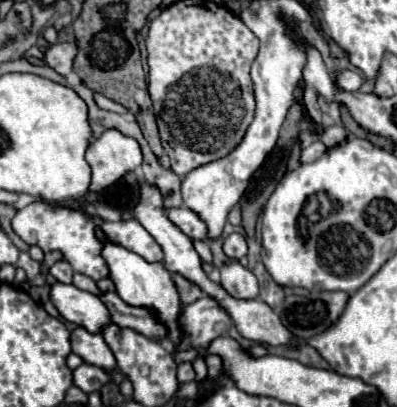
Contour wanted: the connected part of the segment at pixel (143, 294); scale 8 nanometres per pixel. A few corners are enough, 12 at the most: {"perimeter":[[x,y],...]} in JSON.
{"perimeter":[[105,241],[117,295],[157,309],[179,343],[181,301],[171,273]]}

